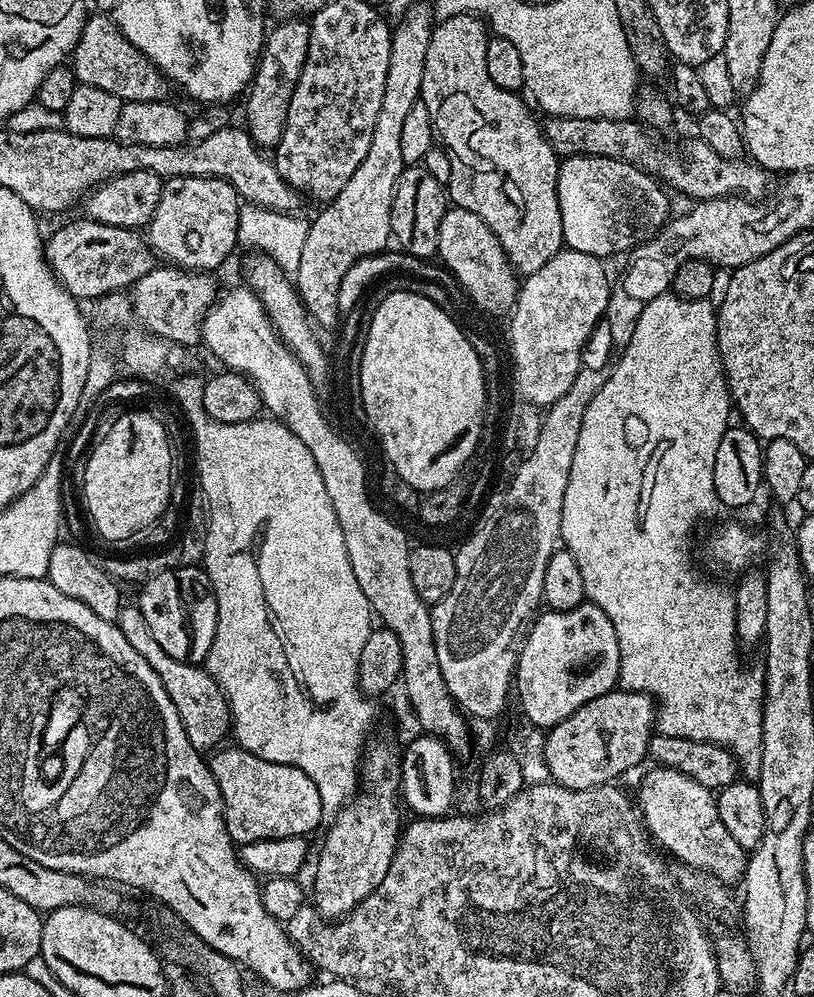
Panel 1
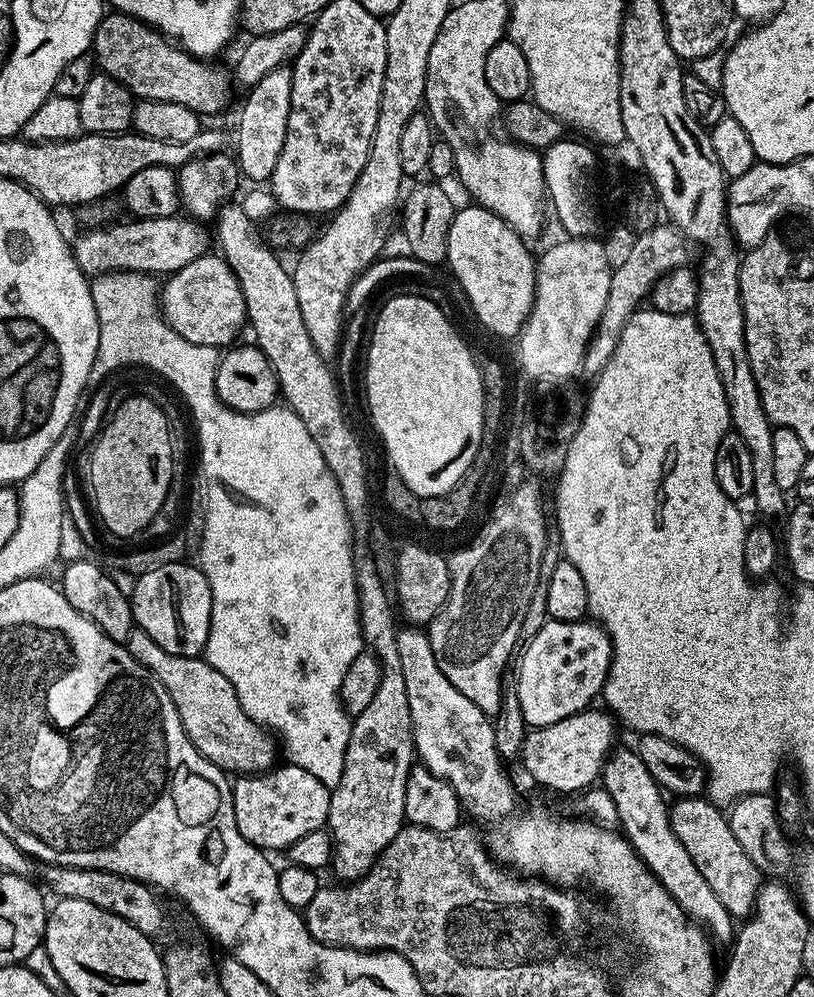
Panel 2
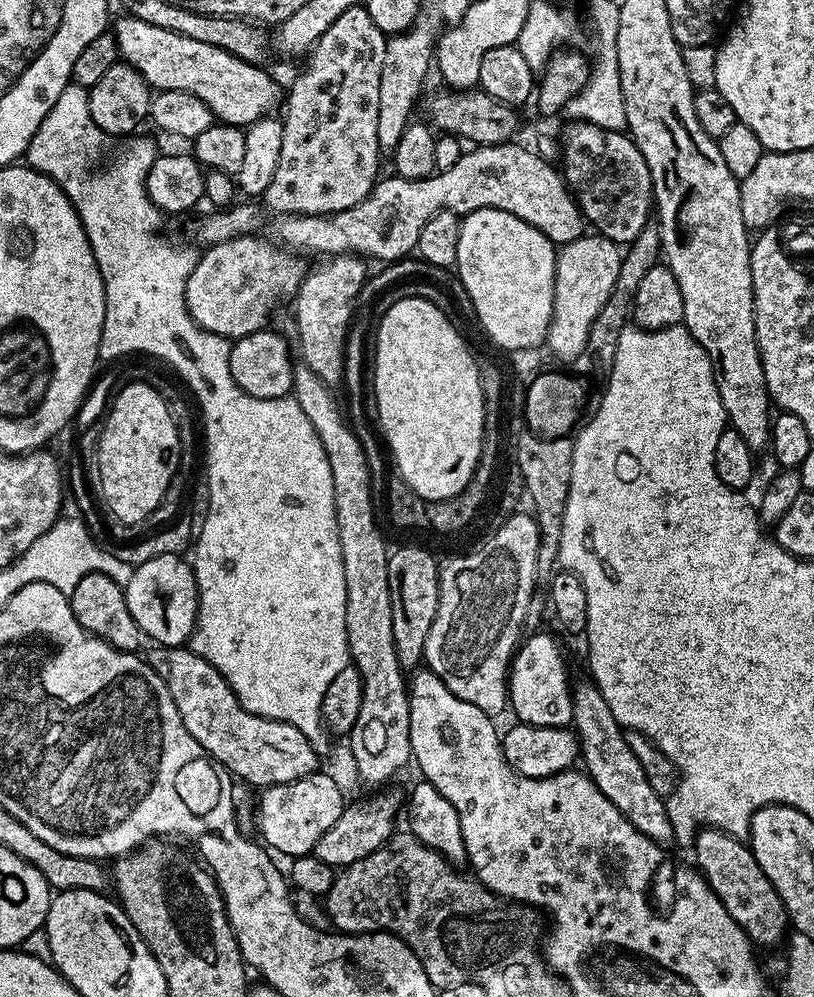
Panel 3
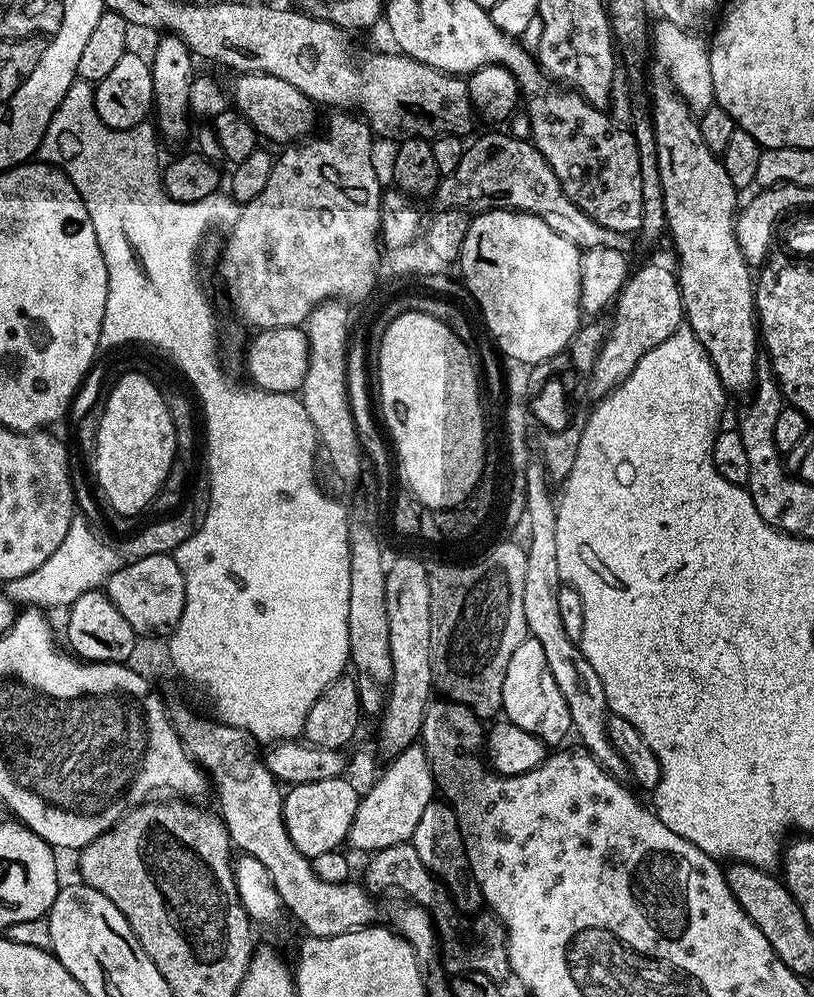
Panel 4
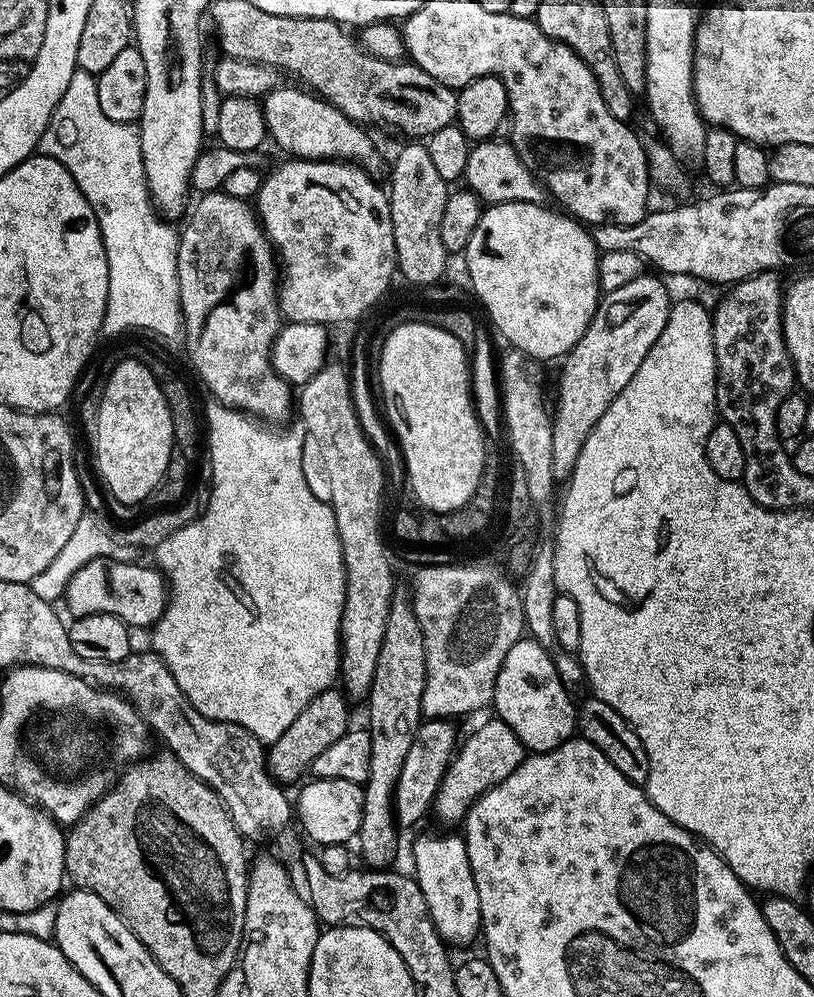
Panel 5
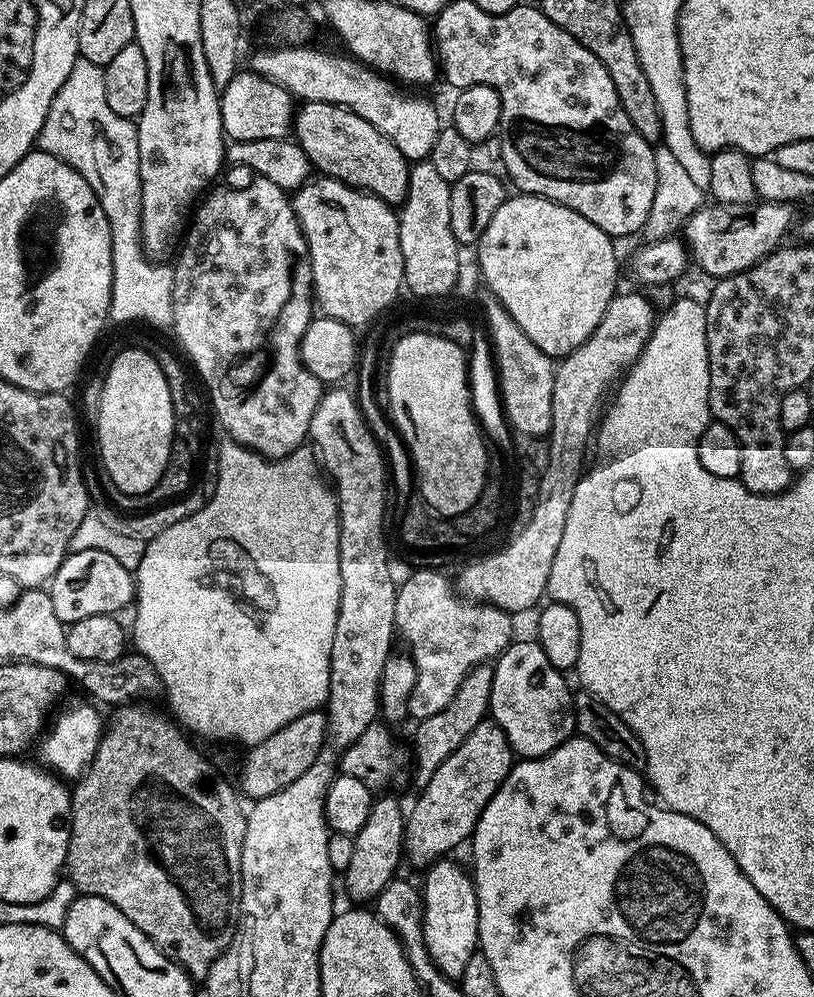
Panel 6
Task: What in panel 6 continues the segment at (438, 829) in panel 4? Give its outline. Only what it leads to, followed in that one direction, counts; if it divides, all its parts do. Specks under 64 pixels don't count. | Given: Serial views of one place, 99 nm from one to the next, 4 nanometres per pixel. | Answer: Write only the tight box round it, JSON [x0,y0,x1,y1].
[422,858,478,981]

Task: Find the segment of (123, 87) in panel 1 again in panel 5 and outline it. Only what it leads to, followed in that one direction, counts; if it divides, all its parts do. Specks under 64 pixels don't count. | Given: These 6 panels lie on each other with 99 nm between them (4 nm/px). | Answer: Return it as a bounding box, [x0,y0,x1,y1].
[262,86,386,177]

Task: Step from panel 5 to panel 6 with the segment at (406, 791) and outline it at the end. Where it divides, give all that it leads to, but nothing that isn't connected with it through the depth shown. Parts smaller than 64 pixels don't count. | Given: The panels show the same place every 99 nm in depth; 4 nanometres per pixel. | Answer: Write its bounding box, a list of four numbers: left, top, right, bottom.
[414,666,492,786]

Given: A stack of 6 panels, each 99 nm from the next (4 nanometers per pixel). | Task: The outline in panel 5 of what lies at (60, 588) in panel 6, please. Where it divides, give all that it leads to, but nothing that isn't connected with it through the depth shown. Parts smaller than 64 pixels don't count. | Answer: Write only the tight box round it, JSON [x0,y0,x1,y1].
[62,558,170,629]

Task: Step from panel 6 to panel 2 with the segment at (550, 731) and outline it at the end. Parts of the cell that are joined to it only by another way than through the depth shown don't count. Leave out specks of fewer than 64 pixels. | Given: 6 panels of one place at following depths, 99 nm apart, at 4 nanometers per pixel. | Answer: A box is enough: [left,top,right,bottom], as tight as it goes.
[518,618,612,729]

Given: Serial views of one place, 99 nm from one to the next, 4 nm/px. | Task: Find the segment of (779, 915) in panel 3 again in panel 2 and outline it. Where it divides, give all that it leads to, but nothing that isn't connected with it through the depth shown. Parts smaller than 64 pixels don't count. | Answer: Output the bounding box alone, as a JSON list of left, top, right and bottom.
[670,796,762,918]

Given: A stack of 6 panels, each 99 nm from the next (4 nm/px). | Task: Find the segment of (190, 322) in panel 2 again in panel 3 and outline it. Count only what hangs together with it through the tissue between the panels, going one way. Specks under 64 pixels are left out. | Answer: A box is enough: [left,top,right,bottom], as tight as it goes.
[184,234,306,342]

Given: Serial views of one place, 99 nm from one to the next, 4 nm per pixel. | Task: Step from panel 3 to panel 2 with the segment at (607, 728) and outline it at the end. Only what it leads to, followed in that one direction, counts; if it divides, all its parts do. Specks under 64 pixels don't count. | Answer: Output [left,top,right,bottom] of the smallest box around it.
[602,747,734,941]

